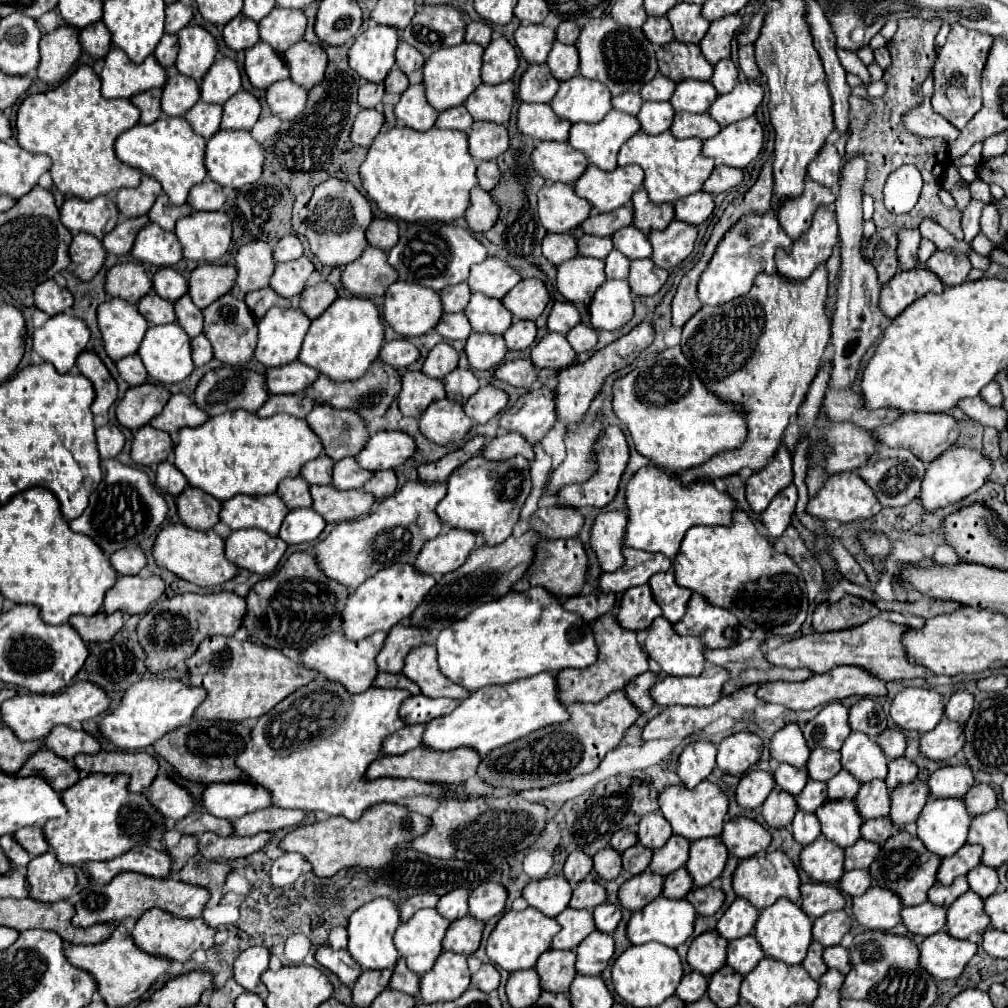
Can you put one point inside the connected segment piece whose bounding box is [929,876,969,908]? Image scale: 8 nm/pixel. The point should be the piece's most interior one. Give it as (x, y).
(941, 895)

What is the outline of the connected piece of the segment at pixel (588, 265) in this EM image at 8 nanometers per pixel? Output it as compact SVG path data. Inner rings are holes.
M577 256L557 266L557 290L559 294L577 304L589 304L595 290L605 282L603 260Z

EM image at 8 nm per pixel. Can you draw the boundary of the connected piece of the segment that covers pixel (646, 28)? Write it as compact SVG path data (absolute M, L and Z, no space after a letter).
M665 16L663 18L649 18L641 26L641 30L647 36L647 40L651 40L651 44L657 44L657 46L673 40L673 30L671 30L671 24Z

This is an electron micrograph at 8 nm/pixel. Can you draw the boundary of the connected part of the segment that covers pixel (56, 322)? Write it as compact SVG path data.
M71 312L49 318L45 326L33 334L33 350L61 374L75 366L75 360L85 350L87 342L89 328L83 320L71 316Z

